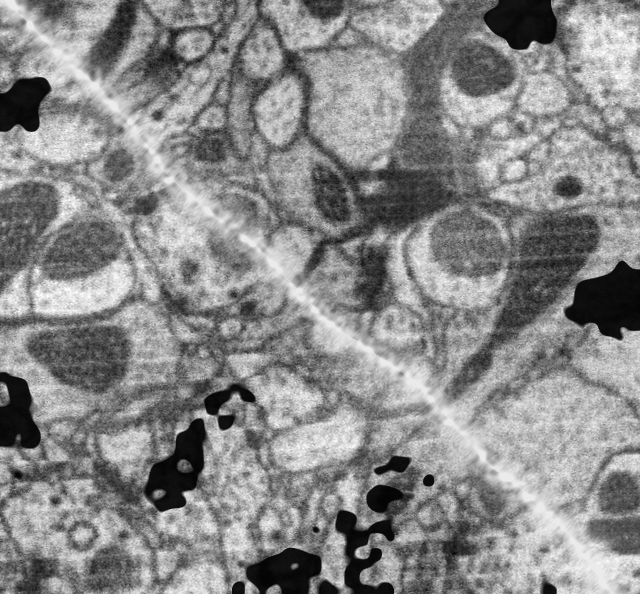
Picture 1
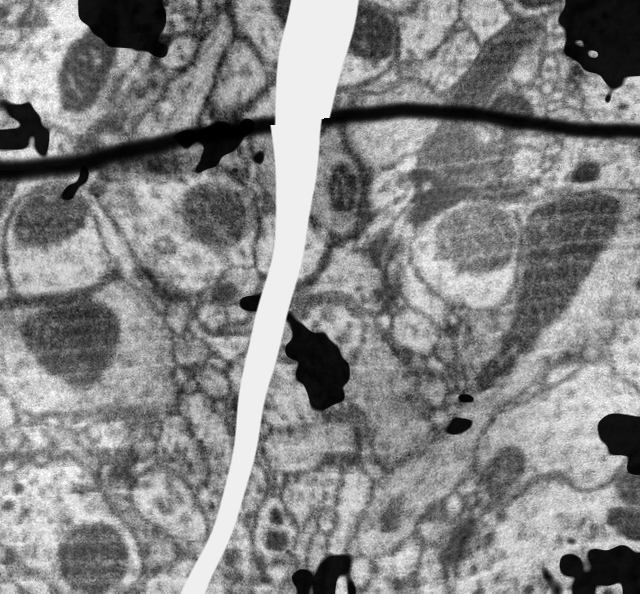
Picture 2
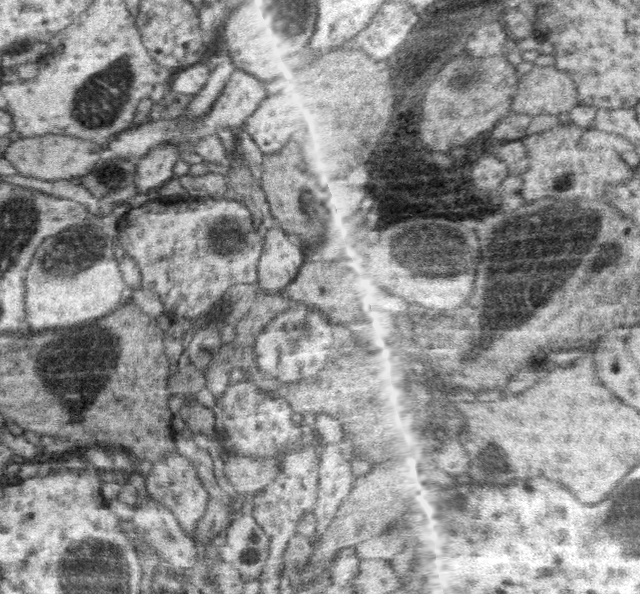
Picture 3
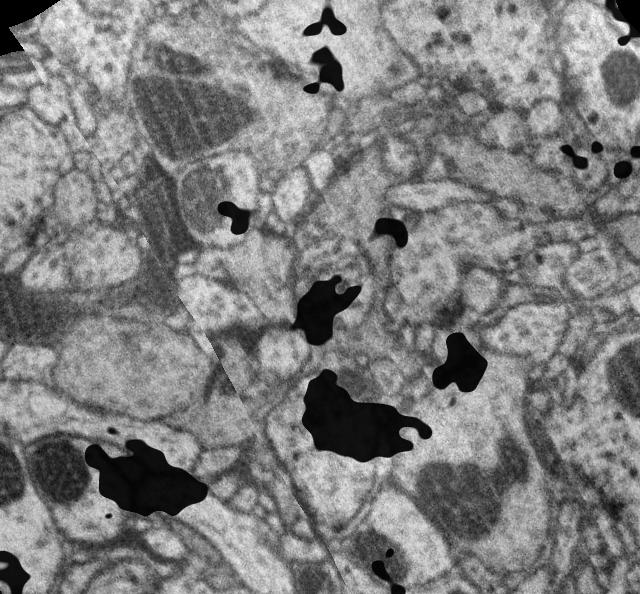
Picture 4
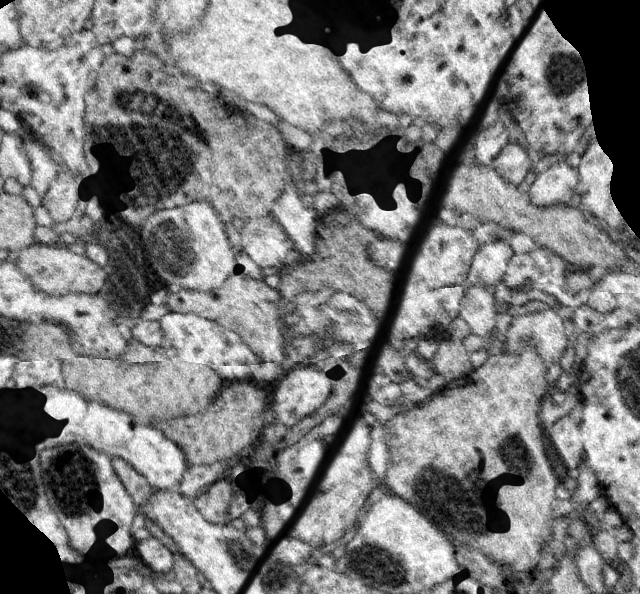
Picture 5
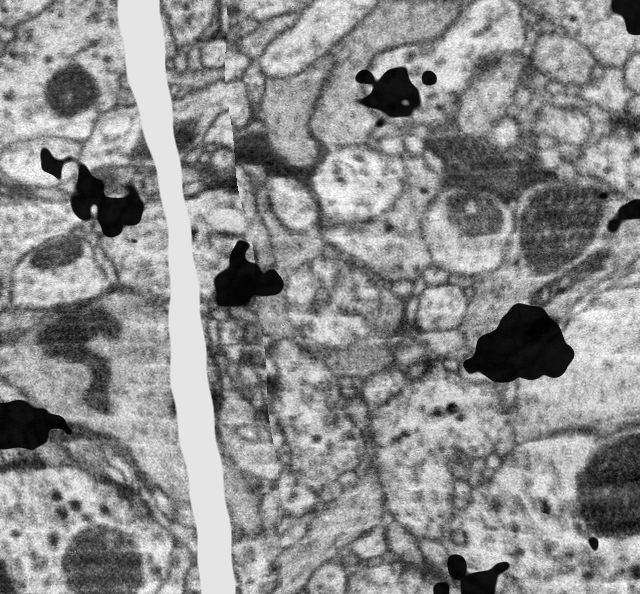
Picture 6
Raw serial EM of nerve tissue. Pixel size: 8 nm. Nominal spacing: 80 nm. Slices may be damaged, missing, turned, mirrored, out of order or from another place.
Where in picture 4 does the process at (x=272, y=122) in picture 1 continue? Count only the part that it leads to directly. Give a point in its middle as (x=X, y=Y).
(x=25, y=408)

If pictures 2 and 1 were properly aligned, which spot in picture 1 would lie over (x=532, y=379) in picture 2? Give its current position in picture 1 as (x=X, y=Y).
(x=511, y=376)

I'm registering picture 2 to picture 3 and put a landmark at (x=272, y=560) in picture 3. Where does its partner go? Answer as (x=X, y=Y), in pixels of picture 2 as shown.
(x=295, y=552)

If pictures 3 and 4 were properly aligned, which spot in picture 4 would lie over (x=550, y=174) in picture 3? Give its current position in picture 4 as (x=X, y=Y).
(x=120, y=139)

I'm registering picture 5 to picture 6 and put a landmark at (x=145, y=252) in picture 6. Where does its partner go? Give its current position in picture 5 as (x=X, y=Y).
(x=333, y=484)

